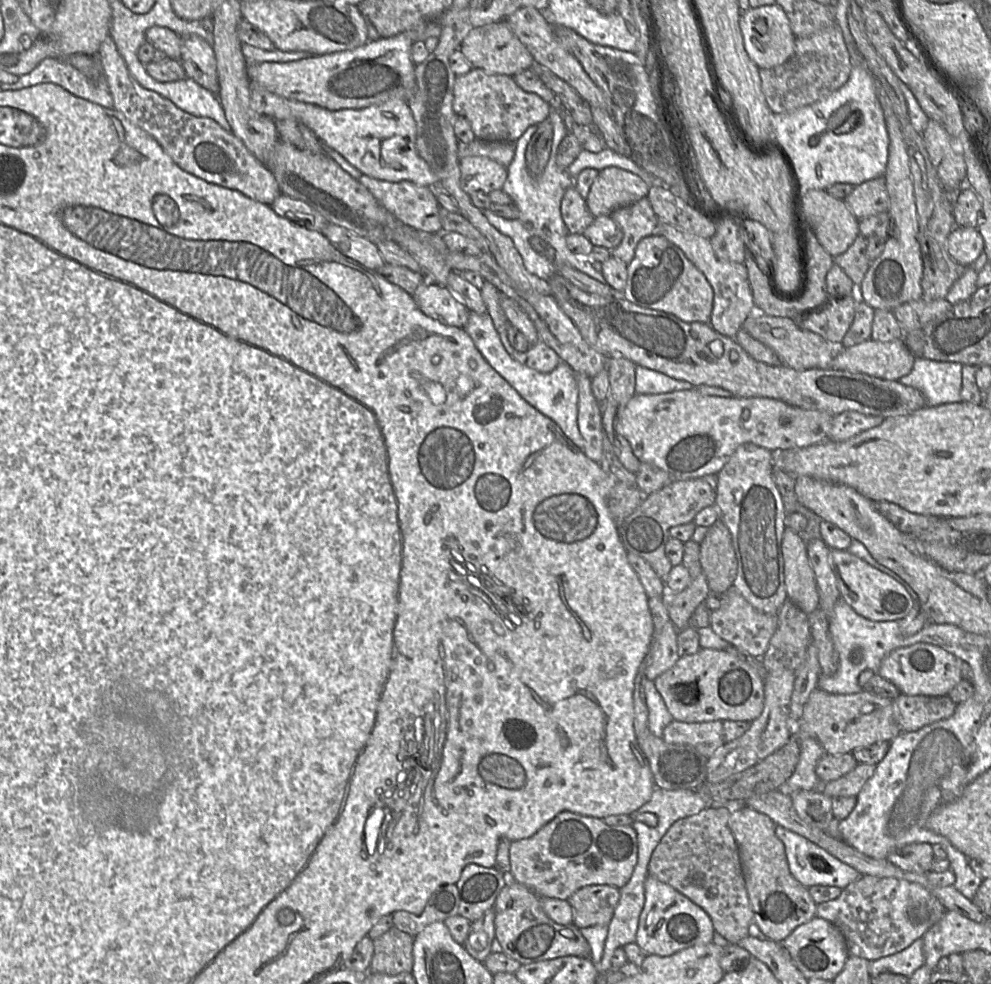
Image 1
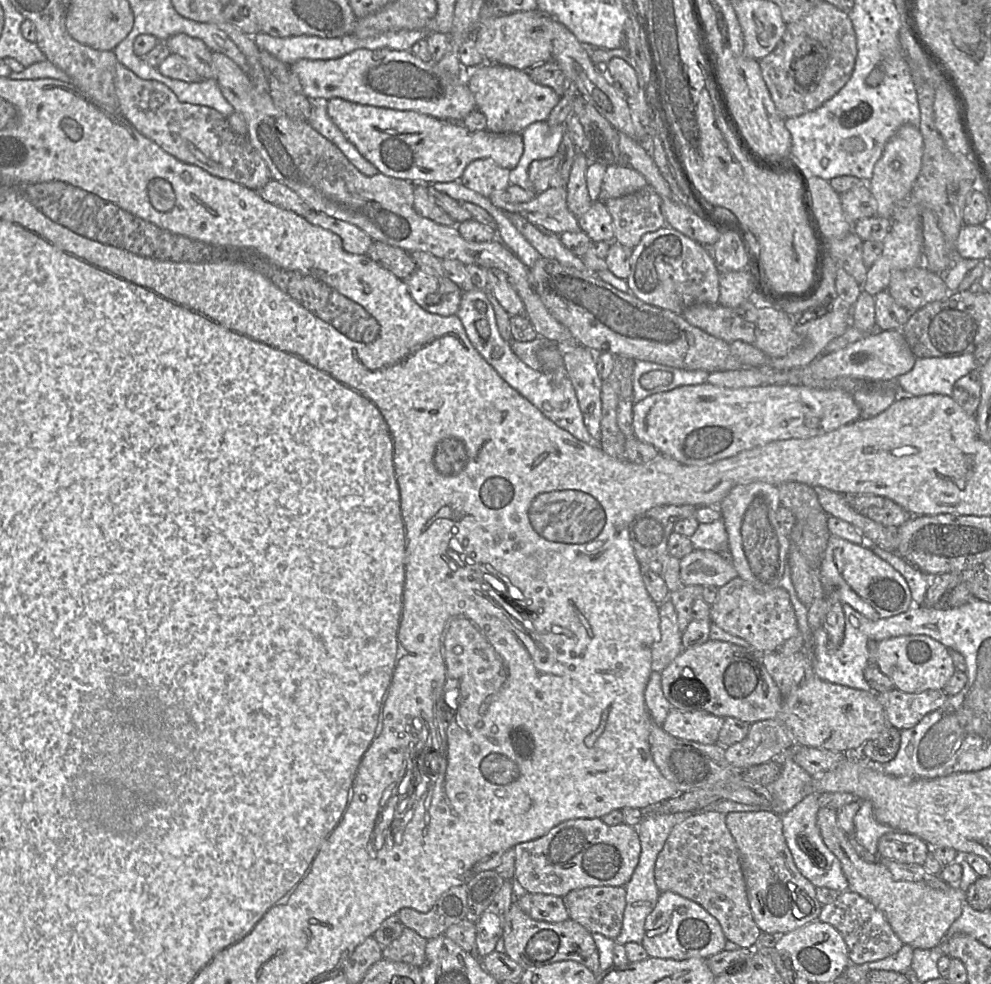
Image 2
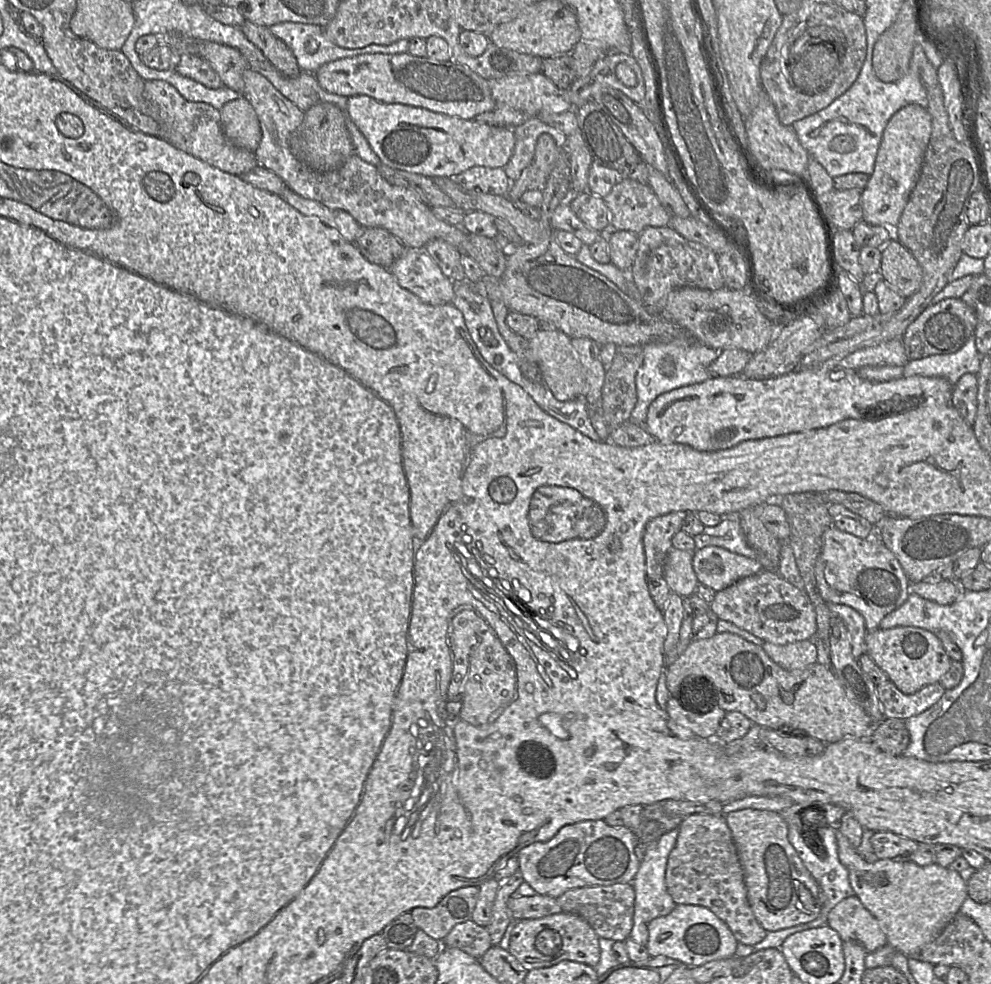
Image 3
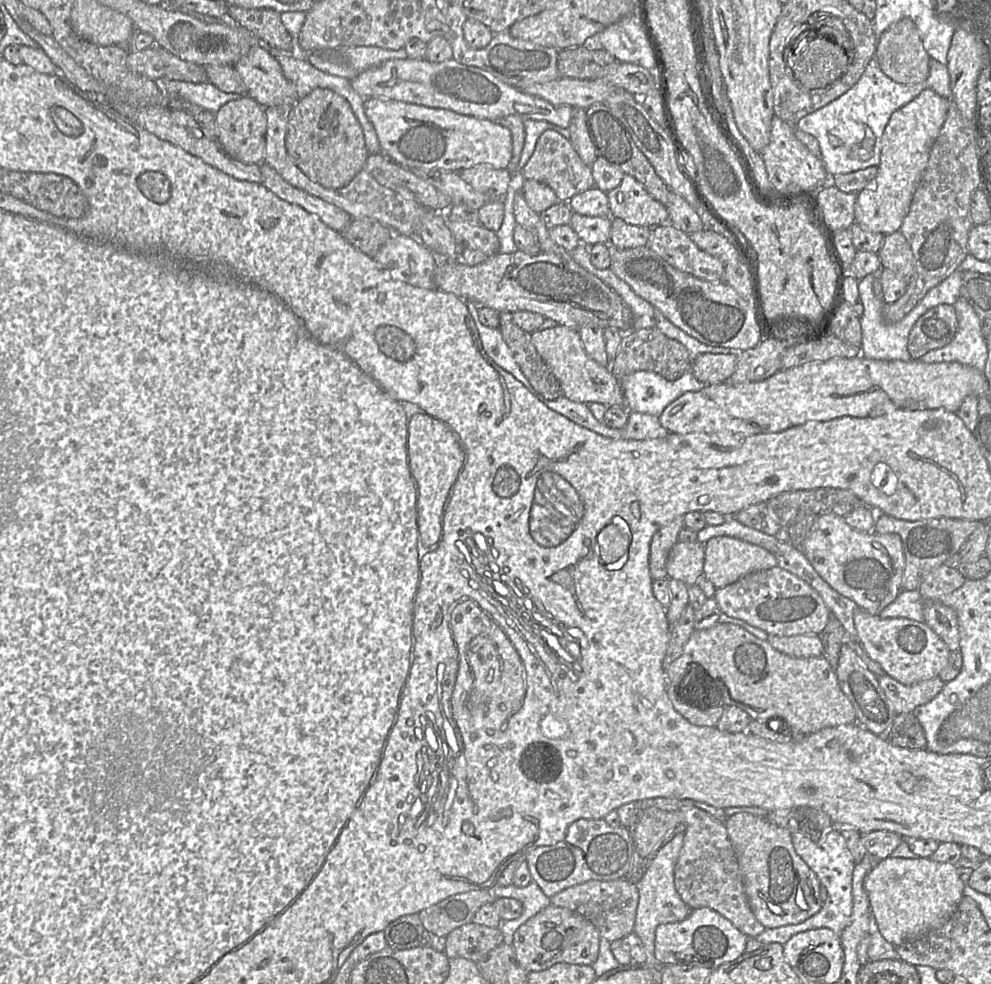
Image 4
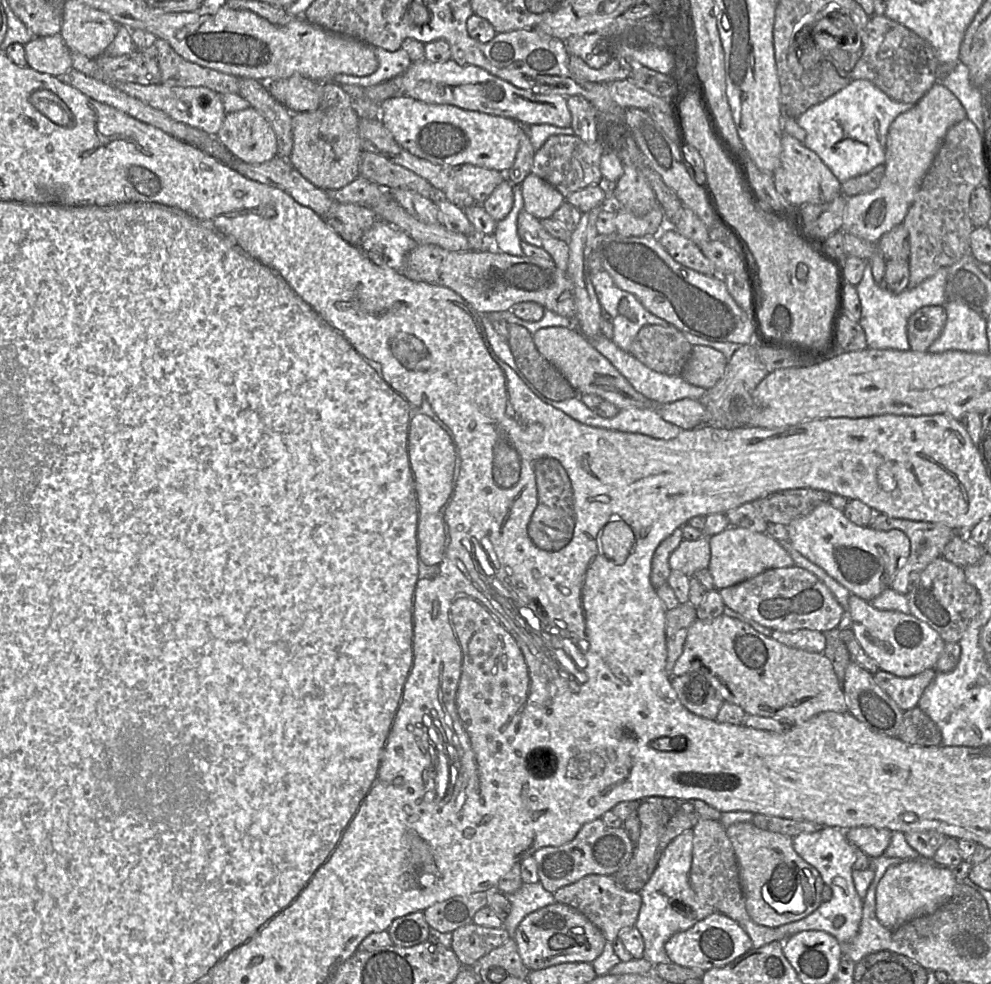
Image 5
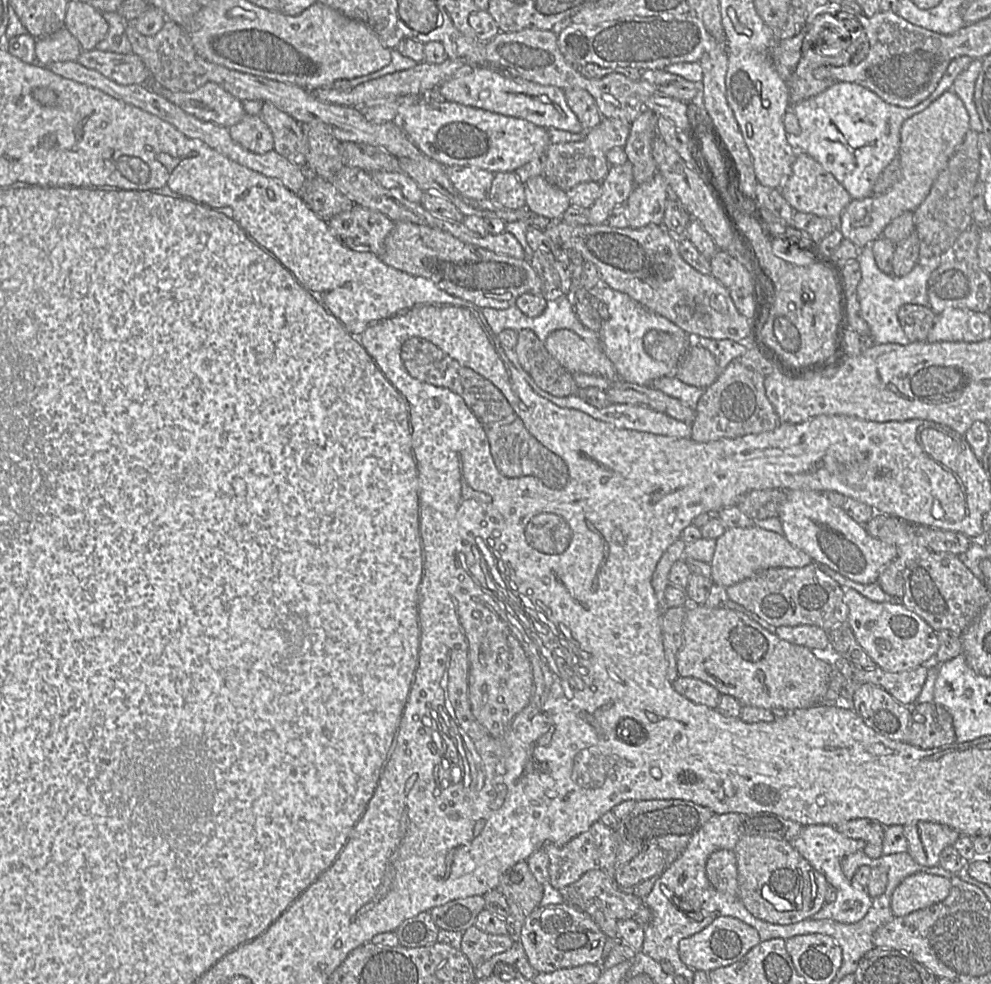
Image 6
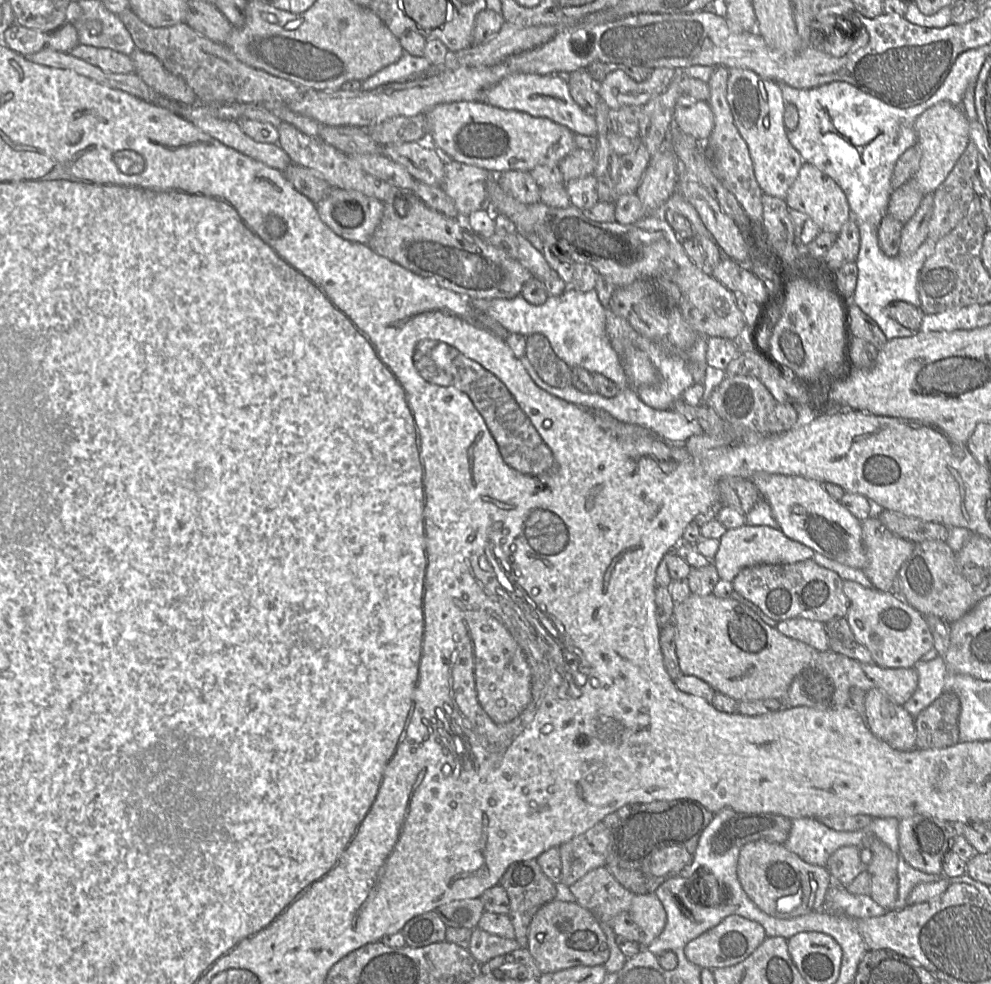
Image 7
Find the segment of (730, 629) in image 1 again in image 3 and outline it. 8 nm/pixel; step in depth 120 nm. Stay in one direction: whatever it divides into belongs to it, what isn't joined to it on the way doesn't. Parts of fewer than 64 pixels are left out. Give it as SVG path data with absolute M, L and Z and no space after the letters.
M763 570L740 579L716 592L709 607L718 619L775 645L812 640L817 631L816 614L806 592L783 579L777 571Z

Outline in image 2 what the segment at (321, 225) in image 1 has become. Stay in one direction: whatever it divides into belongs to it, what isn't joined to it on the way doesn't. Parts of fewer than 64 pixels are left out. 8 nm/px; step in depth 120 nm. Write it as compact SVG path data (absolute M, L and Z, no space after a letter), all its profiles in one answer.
M271 179L265 186L256 191L265 201L280 208L290 210L305 217L311 207L293 190L286 185Z

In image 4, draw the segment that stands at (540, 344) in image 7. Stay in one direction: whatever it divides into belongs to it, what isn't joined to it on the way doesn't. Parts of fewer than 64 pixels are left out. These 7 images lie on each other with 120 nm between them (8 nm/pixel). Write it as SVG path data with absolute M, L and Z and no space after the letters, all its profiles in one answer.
M499 312L499 330L531 386L544 398L554 400L563 396L561 385L531 342L531 334L512 321L511 312Z

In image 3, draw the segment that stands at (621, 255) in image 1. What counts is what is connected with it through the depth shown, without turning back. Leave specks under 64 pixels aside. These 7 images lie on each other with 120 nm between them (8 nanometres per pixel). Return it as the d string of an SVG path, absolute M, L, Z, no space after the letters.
M621 178L603 199L609 209L612 230L625 230L640 234L647 227L668 226L672 217L648 184L631 178Z

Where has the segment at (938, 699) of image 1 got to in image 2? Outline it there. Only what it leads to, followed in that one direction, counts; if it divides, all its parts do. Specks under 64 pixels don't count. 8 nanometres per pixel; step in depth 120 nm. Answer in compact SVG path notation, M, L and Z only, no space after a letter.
M895 687L877 694L883 706L888 725L898 730L914 727L927 714L940 708L948 695L943 689L905 693Z

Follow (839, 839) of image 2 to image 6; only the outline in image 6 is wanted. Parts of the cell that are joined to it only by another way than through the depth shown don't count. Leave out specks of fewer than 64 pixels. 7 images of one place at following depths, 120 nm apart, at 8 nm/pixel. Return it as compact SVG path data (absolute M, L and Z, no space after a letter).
M919 872L906 877L893 891L891 910L893 916L903 917L914 911L937 904L950 894L949 879Z

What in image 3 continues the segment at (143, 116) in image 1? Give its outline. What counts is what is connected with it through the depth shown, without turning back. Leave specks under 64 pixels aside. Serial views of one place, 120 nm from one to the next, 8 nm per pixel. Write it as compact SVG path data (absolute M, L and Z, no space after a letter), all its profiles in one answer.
M145 81L145 112L159 125L158 138L224 172L240 176L259 165L256 155L228 141L221 128L220 112L203 102L190 102L168 82Z

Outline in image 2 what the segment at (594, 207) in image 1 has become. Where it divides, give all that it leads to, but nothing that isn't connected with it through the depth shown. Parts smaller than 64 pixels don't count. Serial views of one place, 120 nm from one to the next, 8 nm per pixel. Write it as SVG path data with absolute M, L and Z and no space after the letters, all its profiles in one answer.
M610 164L606 167L597 201L606 202L611 198L634 193L647 185L644 176L629 165Z

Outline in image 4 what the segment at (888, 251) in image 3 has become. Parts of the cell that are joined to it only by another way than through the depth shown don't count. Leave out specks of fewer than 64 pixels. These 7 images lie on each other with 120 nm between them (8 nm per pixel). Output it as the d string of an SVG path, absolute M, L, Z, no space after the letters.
M900 231L885 235L878 255L882 268L890 269L904 281L910 281L914 268L913 253Z

